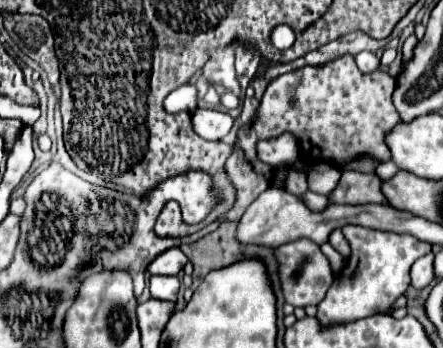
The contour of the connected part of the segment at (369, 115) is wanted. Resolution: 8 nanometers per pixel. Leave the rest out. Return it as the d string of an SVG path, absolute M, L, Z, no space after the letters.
M349 54L317 68L291 70L271 80L259 104L255 122L249 132L239 136L235 152L227 160L227 178L237 182L245 180L245 186L235 186L237 200L225 214L225 220L239 220L247 206L271 184L271 166L259 162L255 156L255 142L261 138L273 138L283 132L295 134L301 144L301 158L305 162L309 160L307 164L315 164L319 160L343 164L345 160L365 154L373 158L377 156L383 162L389 160L391 152L385 138L399 122L391 104L393 90L395 82L387 72L377 70L363 74Z

